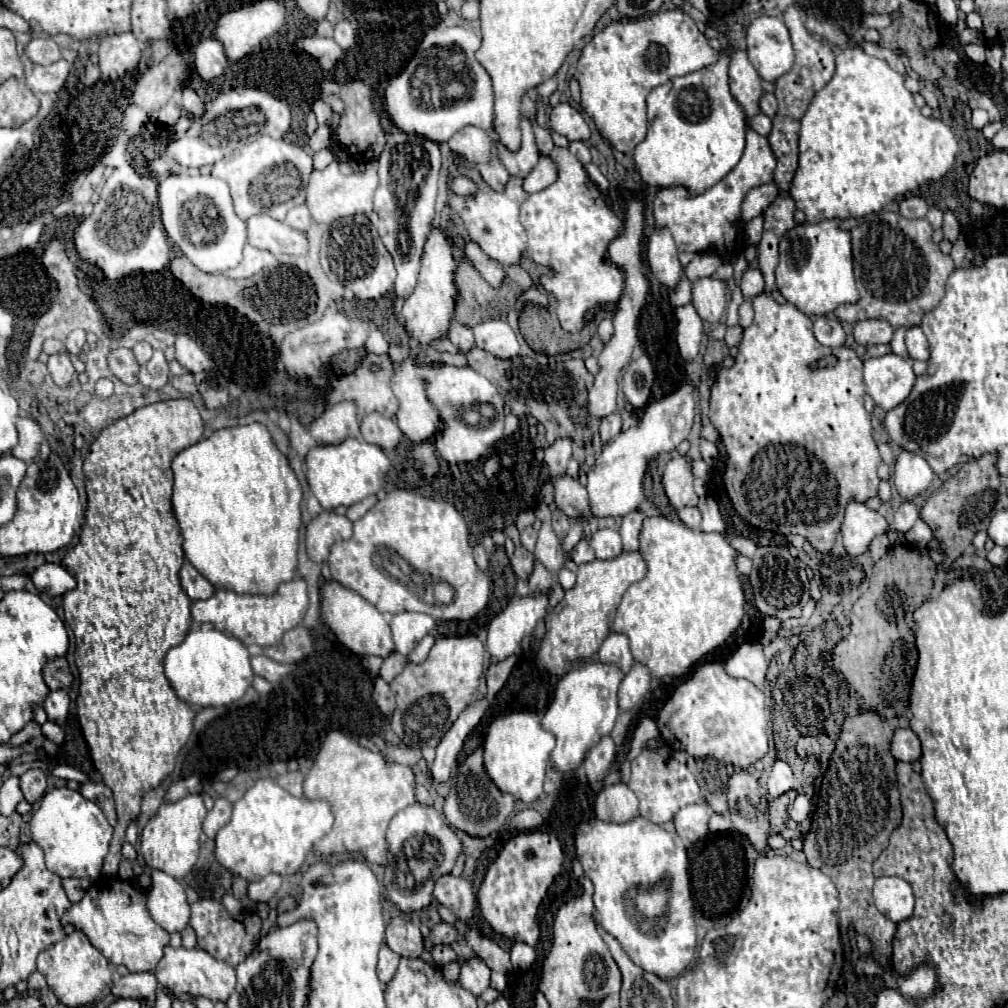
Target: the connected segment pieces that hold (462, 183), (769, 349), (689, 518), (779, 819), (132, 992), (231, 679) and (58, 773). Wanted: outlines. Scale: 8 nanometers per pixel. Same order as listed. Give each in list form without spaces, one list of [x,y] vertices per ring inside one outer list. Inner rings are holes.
[[[466,177],[452,179],[450,187],[452,187],[452,191],[454,191],[454,193],[458,193],[458,195],[474,195],[474,193],[476,193],[474,183],[472,183],[470,179],[466,179]]]
[[[782,195],[778,197],[766,211],[764,211],[764,233],[762,233],[762,239],[758,243],[758,263],[760,263],[760,269],[762,269],[762,275],[764,275],[764,281],[766,281],[766,289],[764,293],[760,293],[752,303],[754,303],[754,321],[748,329],[744,329],[744,339],[738,347],[738,355],[736,355],[736,363],[726,369],[726,367],[720,367],[716,371],[716,379],[714,379],[714,385],[712,385],[712,395],[710,395],[710,421],[712,425],[718,429],[720,433],[720,439],[722,439],[722,445],[726,449],[726,471],[724,471],[724,487],[726,487],[726,493],[736,509],[736,513],[740,517],[744,517],[750,525],[758,527],[758,529],[766,529],[766,531],[774,531],[774,533],[782,533],[782,535],[792,535],[792,533],[798,533],[798,535],[804,535],[812,547],[816,547],[818,551],[826,553],[832,549],[834,545],[834,539],[836,539],[836,533],[840,531],[840,523],[842,523],[842,517],[844,517],[844,507],[848,503],[848,499],[854,499],[854,501],[866,501],[874,495],[878,495],[878,475],[876,475],[876,467],[880,465],[880,453],[876,449],[876,441],[872,439],[872,425],[870,425],[870,413],[864,409],[862,405],[862,395],[864,395],[864,381],[862,381],[862,361],[860,357],[856,355],[854,349],[850,347],[838,347],[838,349],[832,349],[832,347],[824,347],[816,341],[814,333],[812,333],[812,319],[808,315],[804,315],[802,311],[798,311],[794,305],[778,305],[772,295],[770,295],[770,289],[772,289],[772,283],[774,283],[774,269],[778,265],[778,241],[780,237],[794,227],[794,201],[788,197],[788,195]],[[828,355],[834,355],[836,357],[836,365],[832,367],[826,367],[822,365],[822,359],[828,357]]]
[[[682,507],[678,511],[680,521],[690,529],[700,529],[700,511],[696,507]]]
[[[788,791],[784,795],[780,795],[778,799],[770,801],[770,833],[782,833],[786,829],[786,819],[788,819],[788,803],[794,801],[798,793],[796,791]]]
[[[128,973],[120,977],[118,983],[112,985],[112,995],[116,997],[134,997],[134,999],[150,999],[154,1001],[154,991],[158,983],[152,973]]]
[[[212,623],[192,627],[186,639],[166,653],[164,671],[178,697],[192,707],[228,705],[240,699],[254,679],[248,647],[230,633],[216,629]]]
[[[66,764],[55,765],[51,770],[51,774],[58,778],[74,780],[79,783],[85,783],[90,780],[85,773],[81,772],[73,766]]]

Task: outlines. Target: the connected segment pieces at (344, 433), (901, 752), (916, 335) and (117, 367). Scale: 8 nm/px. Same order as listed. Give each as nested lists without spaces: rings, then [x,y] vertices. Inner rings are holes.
[[[340,401],[328,407],[316,421],[312,421],[310,433],[316,443],[322,445],[334,445],[348,437],[360,437],[360,419],[356,403]]]
[[[896,729],[890,751],[896,761],[910,761],[910,763],[920,759],[920,755],[922,755],[920,741],[912,729]]]
[[[910,327],[906,331],[906,347],[912,359],[920,359],[920,361],[928,359],[928,341],[920,327]]]
[[[116,349],[108,355],[108,365],[112,373],[126,385],[136,385],[138,383],[138,371],[140,365],[136,363],[134,355],[130,349]]]

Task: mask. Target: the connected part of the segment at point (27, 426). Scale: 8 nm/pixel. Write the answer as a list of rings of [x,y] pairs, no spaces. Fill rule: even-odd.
[[[20,417],[16,427],[18,427],[20,441],[12,449],[12,455],[16,459],[22,459],[22,461],[30,463],[40,453],[40,443],[44,439],[44,433],[42,433],[40,425],[34,419],[30,419],[30,417]]]

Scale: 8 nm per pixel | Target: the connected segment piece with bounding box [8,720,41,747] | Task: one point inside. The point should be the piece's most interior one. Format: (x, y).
(32, 729)

